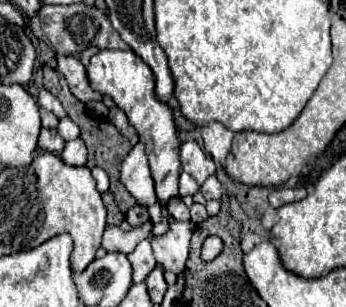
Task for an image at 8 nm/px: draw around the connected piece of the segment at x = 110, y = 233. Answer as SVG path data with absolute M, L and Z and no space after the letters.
M151 221L137 225L131 231L121 231L115 225L107 225L107 229L103 233L103 249L107 253L109 251L125 251L125 255L127 255L137 247L137 243L141 243L143 239L147 239L151 235L151 229L153 229Z

